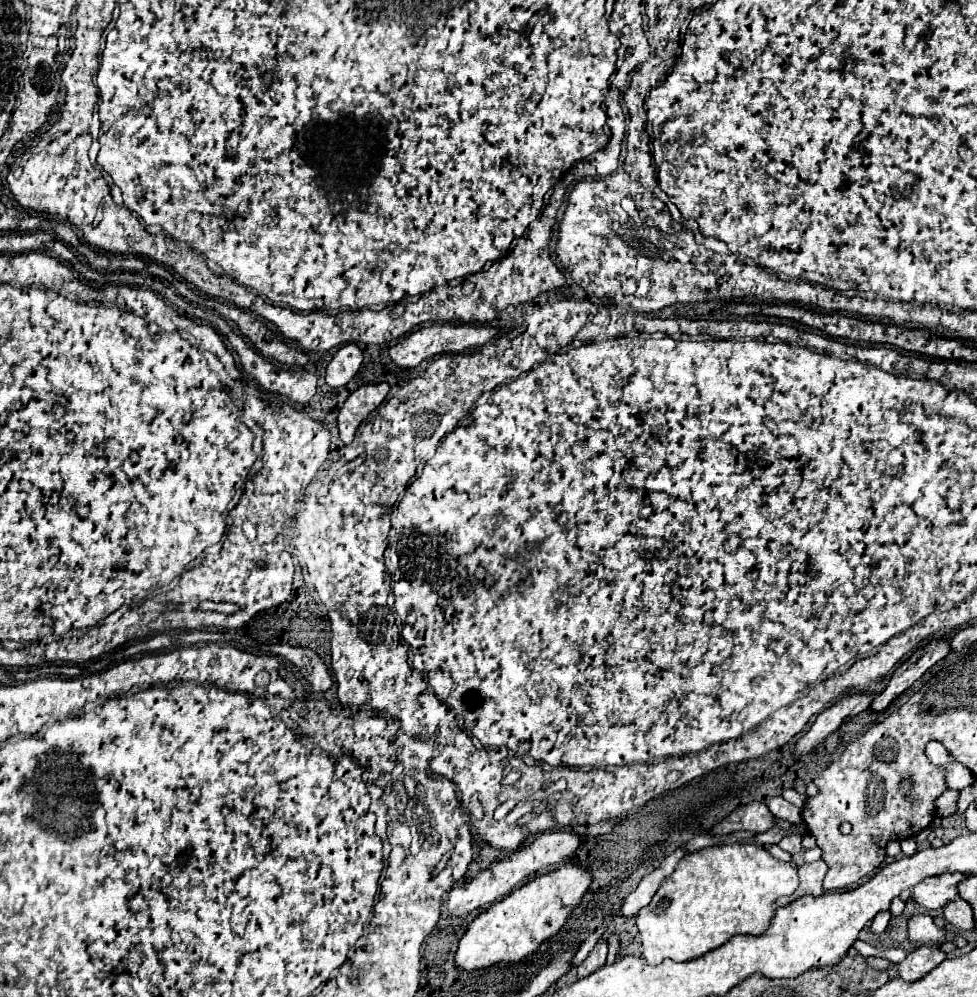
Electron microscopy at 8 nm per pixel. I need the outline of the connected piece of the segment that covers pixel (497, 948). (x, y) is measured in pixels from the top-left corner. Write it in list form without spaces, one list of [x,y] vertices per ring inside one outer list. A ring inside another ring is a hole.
[[[564,864],[556,872],[544,874],[516,888],[510,896],[484,910],[468,926],[456,952],[456,966],[460,970],[476,970],[498,962],[518,962],[530,956],[546,938],[554,936],[558,928],[562,928],[574,906],[578,906],[582,896],[588,892],[590,882],[592,876],[586,868]]]

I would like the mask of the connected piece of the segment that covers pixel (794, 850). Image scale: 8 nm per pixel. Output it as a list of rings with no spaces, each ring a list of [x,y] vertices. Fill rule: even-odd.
[[[788,834],[788,836],[784,836],[784,838],[780,840],[778,846],[780,846],[782,850],[790,852],[790,854],[798,854],[798,852],[802,852],[800,842],[802,842],[802,836],[798,836],[798,834]]]

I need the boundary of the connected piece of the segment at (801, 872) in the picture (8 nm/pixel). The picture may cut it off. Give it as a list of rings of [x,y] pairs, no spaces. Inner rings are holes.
[[[816,860],[812,864],[802,864],[798,868],[798,876],[800,876],[800,884],[796,888],[796,892],[792,896],[784,896],[784,898],[778,898],[776,900],[776,906],[786,906],[806,894],[810,896],[820,896],[824,890],[822,890],[822,880],[826,876],[828,868],[826,868],[826,862],[824,860]]]

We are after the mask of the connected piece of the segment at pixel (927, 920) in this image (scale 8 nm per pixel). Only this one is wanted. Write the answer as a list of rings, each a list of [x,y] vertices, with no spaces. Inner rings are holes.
[[[916,914],[908,920],[908,936],[914,942],[936,942],[942,944],[946,940],[946,930],[938,928],[928,914]]]

